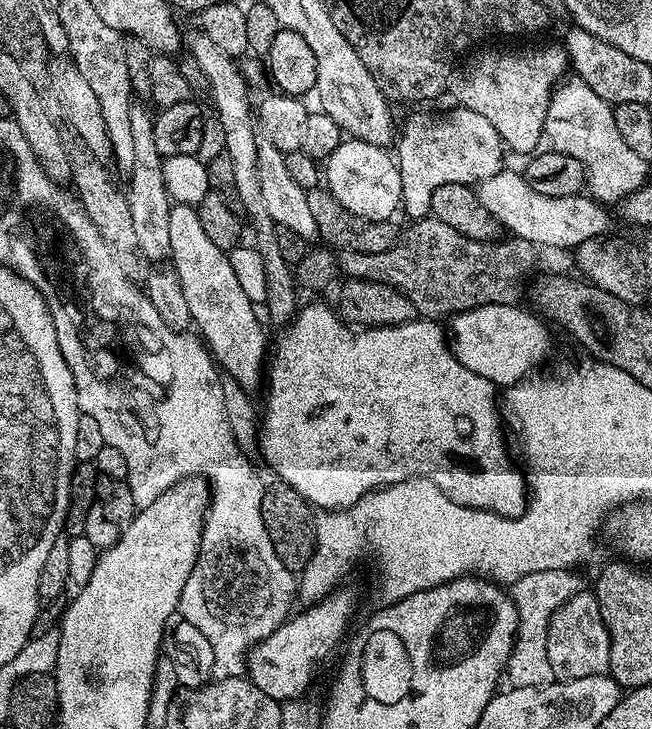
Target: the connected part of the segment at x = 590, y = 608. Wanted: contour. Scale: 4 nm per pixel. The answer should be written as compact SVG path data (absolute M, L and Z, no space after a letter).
M591 591L573 592L550 618L550 626L546 636L546 654L550 658L550 670L554 670L556 680L573 680L574 678L590 678L602 676L608 672L610 666L610 638L602 618L600 603L596 601Z

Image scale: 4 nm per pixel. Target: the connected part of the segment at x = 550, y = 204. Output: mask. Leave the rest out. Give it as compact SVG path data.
M501 170L486 177L478 185L482 206L500 223L501 229L508 228L517 240L528 240L534 245L548 248L574 250L582 242L603 237L608 228L609 212L591 195L579 194L570 197L551 197L540 194L519 172Z

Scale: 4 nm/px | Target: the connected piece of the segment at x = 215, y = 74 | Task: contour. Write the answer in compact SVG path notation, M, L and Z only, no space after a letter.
M196 34L192 40L192 56L200 67L202 75L208 79L208 88L212 91L212 100L216 103L215 119L222 122L222 130L226 130L226 146L224 150L230 154L234 162L234 186L236 187L235 199L240 199L239 207L248 211L250 219L256 223L255 247L260 253L264 269L266 270L266 282L268 283L268 298L266 309L272 315L272 320L281 326L287 325L298 311L296 304L296 292L298 293L296 277L293 265L282 258L282 250L278 250L278 238L276 237L277 225L272 215L266 210L262 202L262 186L258 182L258 120L254 115L254 104L248 101L249 81L246 79L241 65L226 50L218 50L210 38L202 34Z

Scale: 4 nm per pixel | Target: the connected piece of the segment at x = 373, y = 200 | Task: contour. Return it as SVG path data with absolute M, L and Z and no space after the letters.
M344 138L341 139L338 150L334 150L334 154L330 154L326 161L328 191L334 194L334 198L338 198L338 202L342 202L342 206L346 206L346 210L367 220L392 220L396 208L398 212L402 204L400 167L386 153L388 152L378 145Z

